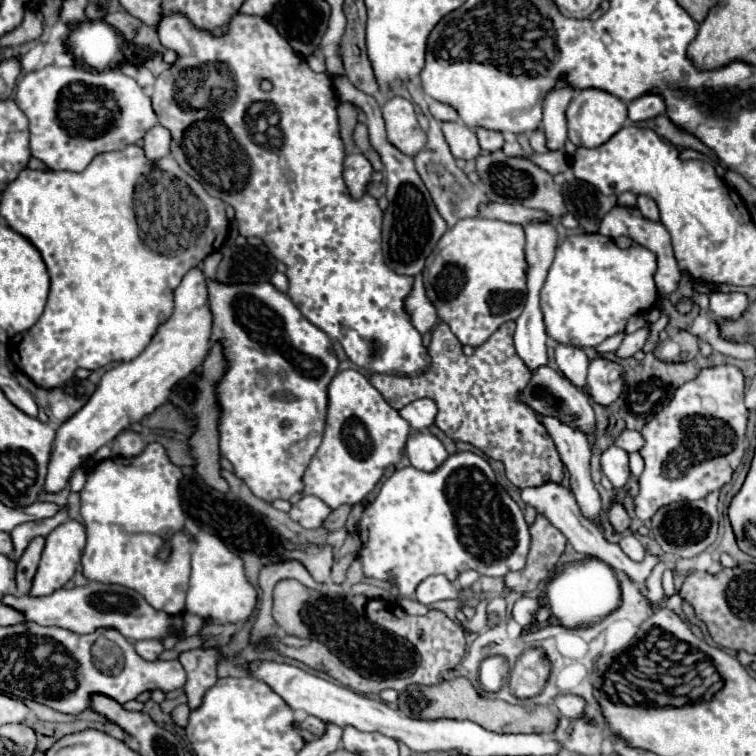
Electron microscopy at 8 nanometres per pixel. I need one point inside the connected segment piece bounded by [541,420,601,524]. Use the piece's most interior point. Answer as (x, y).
(574, 448)

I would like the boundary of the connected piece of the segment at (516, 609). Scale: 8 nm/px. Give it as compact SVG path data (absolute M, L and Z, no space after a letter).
M521 596L515 606L513 606L513 618L523 624L523 626L529 626L533 620L535 620L535 614L539 610L539 600L537 598L531 598L531 596Z

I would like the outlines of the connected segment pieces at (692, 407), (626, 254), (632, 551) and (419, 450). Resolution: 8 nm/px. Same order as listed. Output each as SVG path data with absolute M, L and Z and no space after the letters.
M713 366L713 368L705 368L695 380L679 386L673 394L673 400L663 408L663 412L655 414L647 424L645 428L641 430L643 438L645 438L645 446L641 448L641 456L645 460L645 470L643 474L639 476L639 494L635 496L635 514L637 518L641 520L649 520L663 504L671 504L671 502L683 502L683 500L699 500L699 498L705 498L707 494L711 494L713 490L721 490L733 476L735 468L739 466L743 454L745 454L745 428L747 428L747 408L743 404L743 374L737 366Z
M573 234L565 238L565 242L555 252L549 276L545 280L545 286L541 288L541 312L547 336L551 336L559 344L585 348L585 346L597 346L609 336L623 332L627 320L633 314L647 312L657 302L659 294L653 280L655 270L657 270L657 256L639 244L621 250L611 238L601 234Z
M623 534L621 540L619 540L619 546L621 546L621 550L623 550L631 560L635 560L635 562L643 560L643 556L645 556L645 550L643 550L641 542L639 542L633 534Z
M413 430L407 440L405 452L411 464L423 472L435 472L449 456L445 446L429 430L427 432Z

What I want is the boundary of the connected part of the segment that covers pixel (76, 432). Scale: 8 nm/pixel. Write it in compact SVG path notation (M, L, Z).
M191 268L175 290L175 310L171 318L157 330L149 346L135 360L121 362L107 370L91 400L57 430L45 490L63 490L73 470L79 468L83 460L89 460L101 446L111 444L121 430L127 430L135 422L135 418L141 420L159 408L169 398L173 384L189 376L207 356L211 348L211 326L213 314L209 308L207 278L199 268Z

